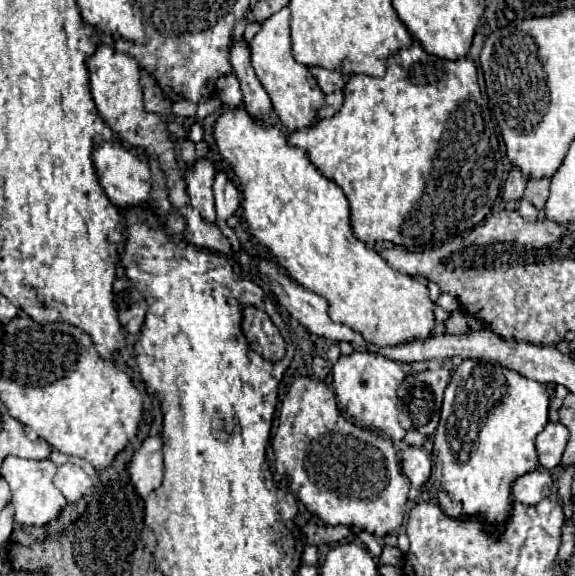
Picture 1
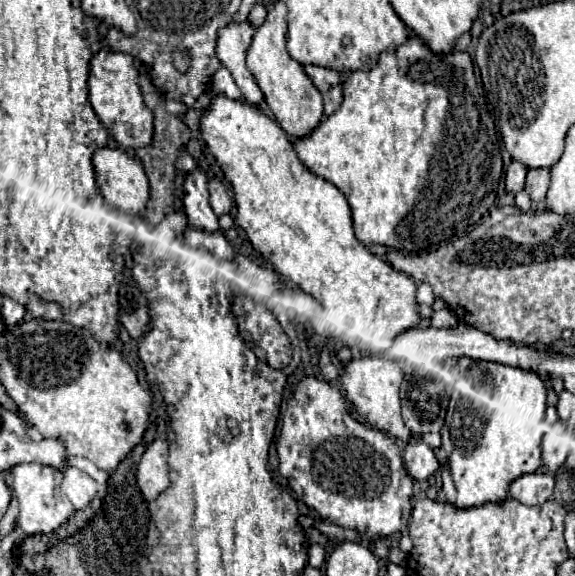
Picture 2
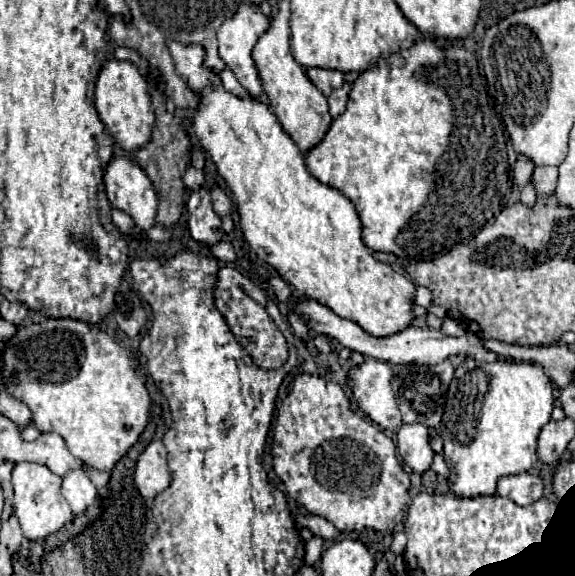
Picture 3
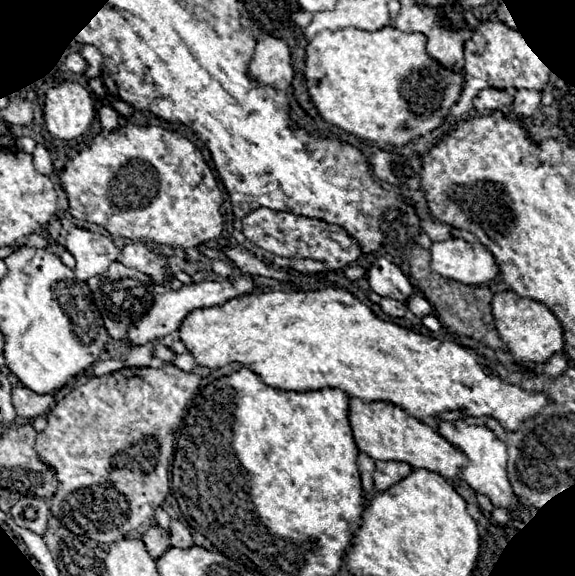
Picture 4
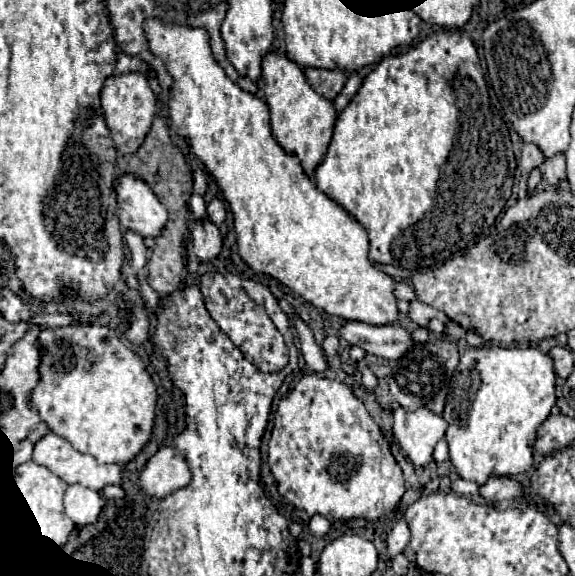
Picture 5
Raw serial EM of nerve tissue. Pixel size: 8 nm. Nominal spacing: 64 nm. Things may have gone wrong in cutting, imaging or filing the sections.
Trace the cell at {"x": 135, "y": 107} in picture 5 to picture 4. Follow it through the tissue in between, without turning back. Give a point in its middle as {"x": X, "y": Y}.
{"x": 531, "y": 333}

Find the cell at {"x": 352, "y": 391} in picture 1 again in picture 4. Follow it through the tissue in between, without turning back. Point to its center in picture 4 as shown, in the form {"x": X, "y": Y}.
{"x": 136, "y": 255}

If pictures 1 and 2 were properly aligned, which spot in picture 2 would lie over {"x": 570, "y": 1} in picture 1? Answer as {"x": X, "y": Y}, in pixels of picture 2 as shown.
{"x": 566, "y": 0}

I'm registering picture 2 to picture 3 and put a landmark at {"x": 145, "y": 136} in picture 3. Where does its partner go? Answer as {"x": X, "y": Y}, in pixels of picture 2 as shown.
{"x": 141, "y": 134}

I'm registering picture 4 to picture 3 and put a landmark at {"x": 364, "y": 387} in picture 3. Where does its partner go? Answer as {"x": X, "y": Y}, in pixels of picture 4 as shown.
{"x": 166, "y": 259}

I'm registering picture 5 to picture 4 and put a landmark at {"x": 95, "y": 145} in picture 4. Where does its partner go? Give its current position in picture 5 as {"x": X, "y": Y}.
{"x": 347, "y": 520}

